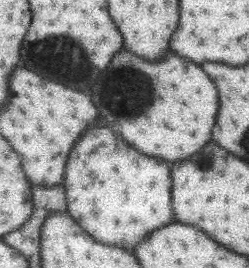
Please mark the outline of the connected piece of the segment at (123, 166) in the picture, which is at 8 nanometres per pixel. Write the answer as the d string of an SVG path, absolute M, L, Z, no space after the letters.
M98 118L94 126L86 130L86 136L74 148L65 170L65 196L67 212L90 236L102 244L133 250L150 232L174 222L173 202L170 202L170 166L162 159L148 158L138 150L130 148L118 134L108 128L108 122Z

